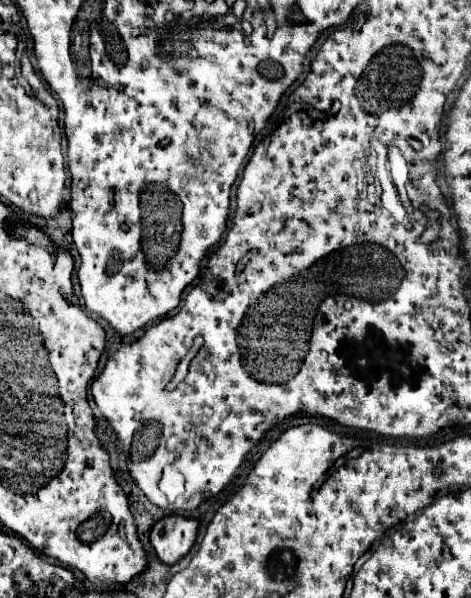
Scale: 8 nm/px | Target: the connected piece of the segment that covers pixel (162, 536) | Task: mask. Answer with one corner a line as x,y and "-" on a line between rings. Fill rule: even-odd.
168,515
160,519
150,531
150,543
164,565
178,563
196,541
196,519

